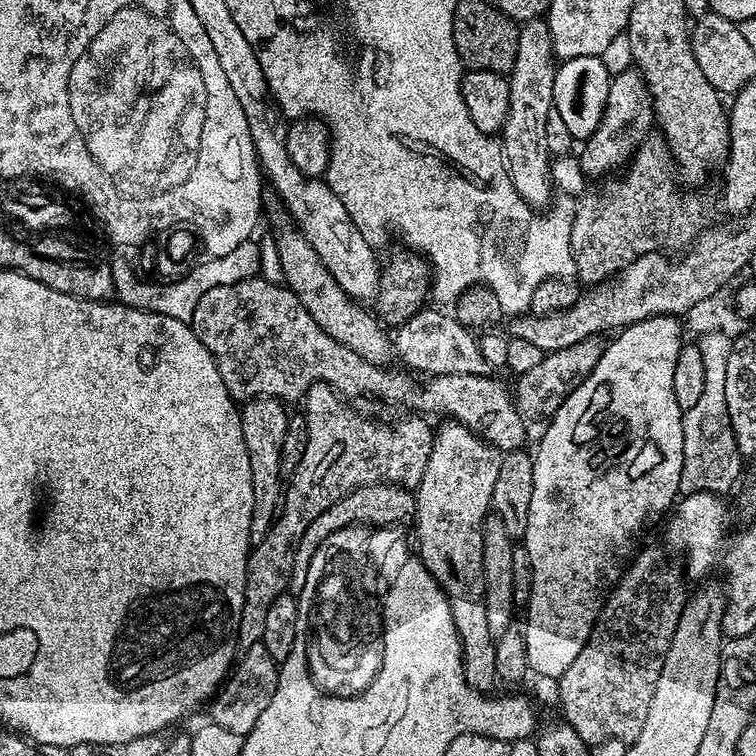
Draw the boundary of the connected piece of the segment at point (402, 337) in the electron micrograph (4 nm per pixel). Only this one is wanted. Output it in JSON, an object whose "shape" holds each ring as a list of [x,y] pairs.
{"shape":[[[428,308],[418,310],[409,320],[399,325],[393,333],[393,349],[412,368],[427,375],[489,373],[488,362],[478,349],[477,337],[448,313],[442,314]]]}

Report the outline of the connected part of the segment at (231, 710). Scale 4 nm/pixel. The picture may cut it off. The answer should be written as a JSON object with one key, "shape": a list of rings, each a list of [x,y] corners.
{"shape":[[[261,642],[247,645],[242,655],[235,661],[230,675],[211,701],[211,723],[233,731],[240,737],[247,736],[258,722],[258,718],[262,718],[262,710],[270,706],[270,698],[274,698],[279,677],[277,661],[272,660],[266,646]]]}

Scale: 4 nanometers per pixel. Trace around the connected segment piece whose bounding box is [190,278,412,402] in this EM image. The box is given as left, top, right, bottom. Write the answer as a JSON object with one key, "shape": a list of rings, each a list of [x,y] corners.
{"shape":[[[249,278],[210,289],[198,302],[190,327],[202,342],[202,346],[206,346],[206,350],[214,358],[226,390],[237,402],[247,401],[252,398],[247,396],[252,396],[255,392],[265,392],[263,395],[268,398],[300,398],[310,385],[317,382],[330,384],[337,390],[353,388],[356,392],[369,392],[372,396],[389,396],[392,400],[399,396],[408,396],[412,392],[410,381],[387,372],[387,367],[364,361],[354,350],[324,333],[304,309],[300,299],[292,293],[291,288],[271,280]]]}

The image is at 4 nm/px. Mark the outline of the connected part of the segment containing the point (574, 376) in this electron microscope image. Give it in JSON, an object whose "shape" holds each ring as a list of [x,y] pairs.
{"shape":[[[592,335],[564,349],[556,349],[544,355],[538,366],[519,373],[517,380],[520,381],[517,382],[516,388],[514,387],[514,399],[516,408],[525,421],[540,419],[543,421],[557,412],[564,399],[594,370],[598,358],[606,347],[605,341],[602,342],[600,339],[599,335]]]}

